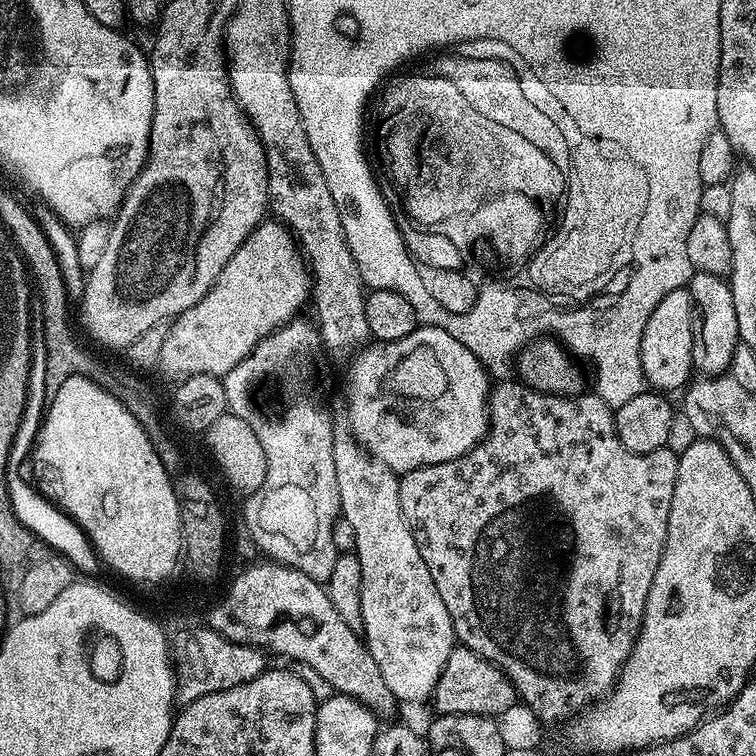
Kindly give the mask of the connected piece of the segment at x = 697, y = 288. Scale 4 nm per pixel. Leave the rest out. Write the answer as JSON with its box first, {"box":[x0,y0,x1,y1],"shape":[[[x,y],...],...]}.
{"box":[687,271,742,374],"shape":[[[693,271],[687,290],[692,296],[694,313],[693,369],[700,374],[727,373],[732,367],[734,350],[742,342],[738,330],[738,314],[734,314],[734,294],[731,283],[723,276]]]}

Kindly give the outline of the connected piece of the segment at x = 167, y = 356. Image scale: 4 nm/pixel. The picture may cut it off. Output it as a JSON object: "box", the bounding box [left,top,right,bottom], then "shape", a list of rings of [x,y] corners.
{"box":[159,218,311,378],"shape":[[[275,218],[265,219],[238,246],[234,258],[205,296],[167,325],[159,371],[175,378],[194,374],[223,378],[249,356],[262,338],[297,319],[300,307],[309,303],[311,294],[310,269],[292,230]]]}

